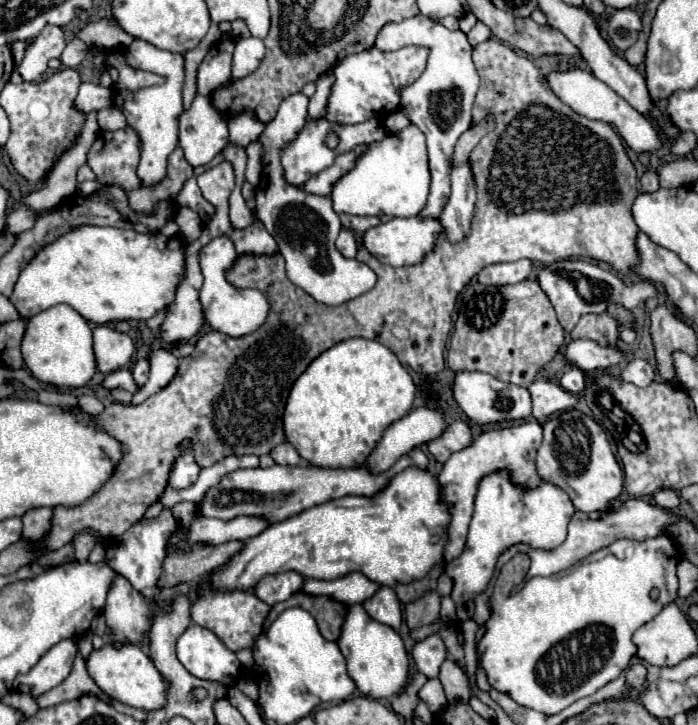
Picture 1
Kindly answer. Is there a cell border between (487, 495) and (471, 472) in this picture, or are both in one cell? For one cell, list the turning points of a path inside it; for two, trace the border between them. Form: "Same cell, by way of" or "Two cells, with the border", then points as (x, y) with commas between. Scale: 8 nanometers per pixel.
Two cells, with the border (445, 563), (455, 560), (464, 551), (469, 525), (474, 513), (476, 494), (484, 476), (507, 471), (512, 484), (529, 489), (536, 489), (543, 481)

